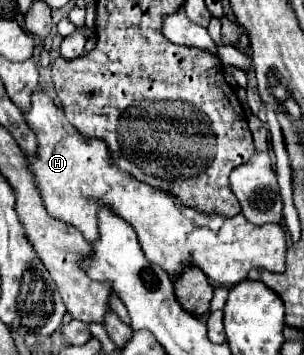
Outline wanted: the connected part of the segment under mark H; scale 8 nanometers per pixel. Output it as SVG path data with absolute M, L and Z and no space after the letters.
M45 92L31 94L31 106L23 116L37 136L37 152L27 154L27 164L47 212L79 228L87 242L91 242L97 232L95 198L99 198L103 204L111 204L111 208L135 228L147 260L161 266L169 276L179 276L179 270L183 270L185 264L197 264L211 280L235 286L245 280L253 268L271 272L285 270L287 240L285 230L279 224L255 226L247 222L243 214L237 214L231 220L203 216L179 204L169 192L161 192L127 176L127 172L113 164L107 144L81 136Z

